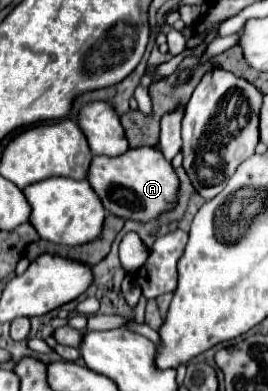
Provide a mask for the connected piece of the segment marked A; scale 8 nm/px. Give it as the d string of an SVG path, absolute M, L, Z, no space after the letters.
M140 146L130 148L120 156L94 156L86 180L102 200L102 206L120 218L148 222L174 206L178 194L178 178L172 164L158 152L158 148Z

